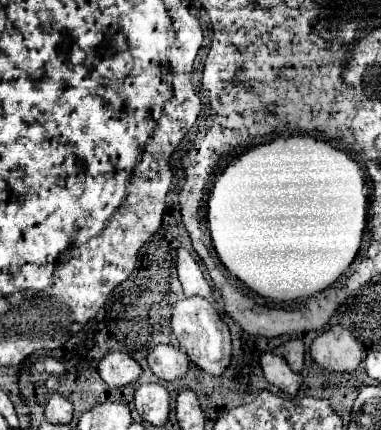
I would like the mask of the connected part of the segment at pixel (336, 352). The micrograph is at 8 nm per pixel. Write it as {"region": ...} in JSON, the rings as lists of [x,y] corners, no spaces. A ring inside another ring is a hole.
{"region":[[[332,325],[328,331],[320,333],[312,345],[310,355],[316,365],[328,371],[354,371],[364,355],[360,339],[340,325]]]}

